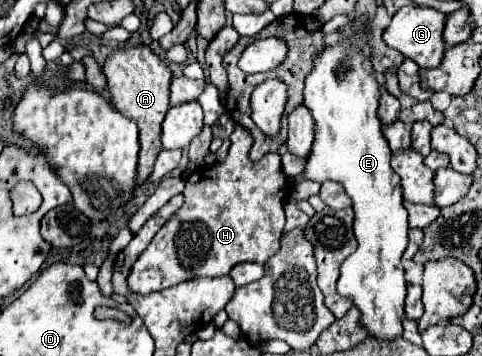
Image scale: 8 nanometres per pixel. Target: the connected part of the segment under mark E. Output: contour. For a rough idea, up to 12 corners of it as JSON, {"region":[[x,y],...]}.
{"region":[[355,21],[305,81],[303,179],[339,181],[359,243],[337,291],[403,333],[407,211]]}

